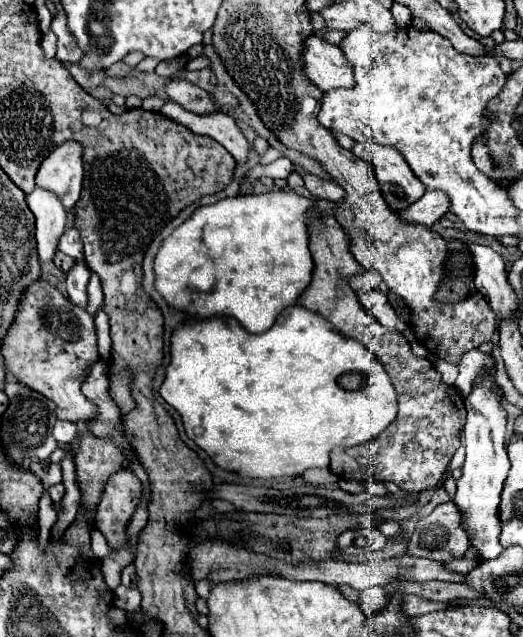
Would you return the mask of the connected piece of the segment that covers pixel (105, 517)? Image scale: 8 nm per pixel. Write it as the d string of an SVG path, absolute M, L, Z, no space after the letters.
M119 470L117 474L111 474L97 512L97 528L107 538L111 548L125 544L125 526L131 520L139 498L141 482L131 470Z

